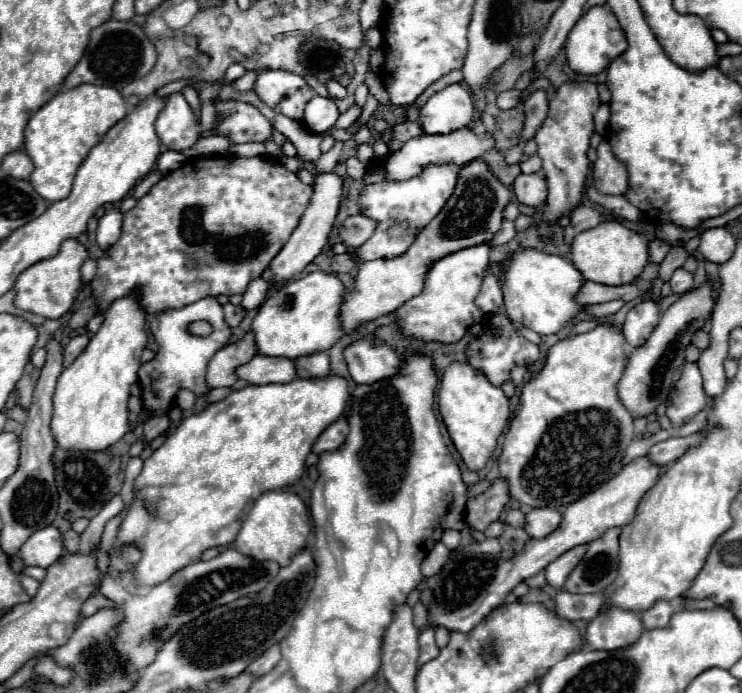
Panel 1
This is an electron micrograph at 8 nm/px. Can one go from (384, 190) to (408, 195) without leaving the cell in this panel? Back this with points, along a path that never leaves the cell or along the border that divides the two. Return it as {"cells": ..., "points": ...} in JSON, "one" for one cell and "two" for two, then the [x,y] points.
{"cells":"one","points":[[396,195]]}

